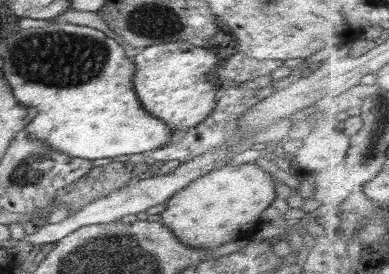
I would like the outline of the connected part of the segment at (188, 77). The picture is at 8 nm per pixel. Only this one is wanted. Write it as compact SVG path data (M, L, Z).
M175 41L154 44L143 48L132 60L137 65L133 87L141 105L167 123L173 132L185 132L197 126L217 106L215 96L220 83L212 75L220 63L217 54L209 51L204 43Z

